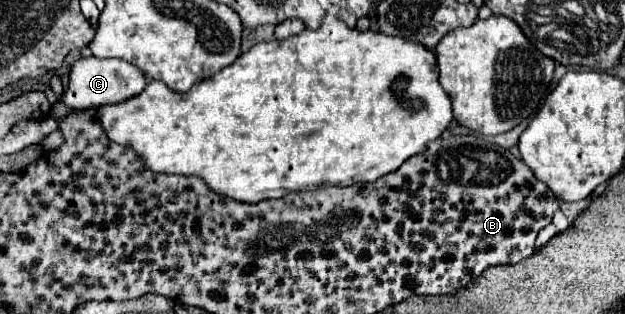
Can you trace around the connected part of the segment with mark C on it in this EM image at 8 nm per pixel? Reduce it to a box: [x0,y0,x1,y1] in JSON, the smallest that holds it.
[52,57,148,119]

